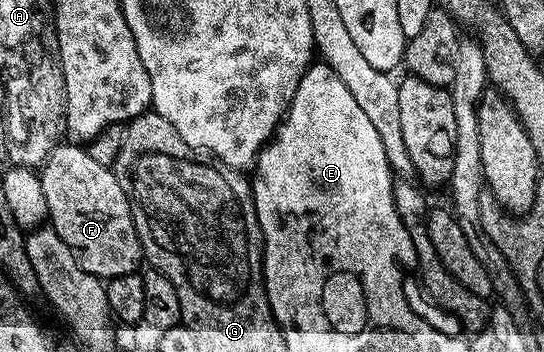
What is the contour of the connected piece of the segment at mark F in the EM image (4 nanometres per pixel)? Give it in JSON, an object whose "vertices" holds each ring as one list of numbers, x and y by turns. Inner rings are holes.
{"vertices":[[59,143,46,156,46,162,40,166,40,176,44,195,47,196,49,224,68,243,68,247,84,267,84,271,99,279,109,279,116,275,128,275,139,268,143,260,142,244,138,242,138,232,134,226,134,216,130,213,130,201,120,187,113,168,96,163,92,155,81,144]]}

